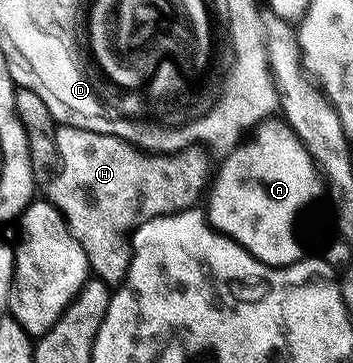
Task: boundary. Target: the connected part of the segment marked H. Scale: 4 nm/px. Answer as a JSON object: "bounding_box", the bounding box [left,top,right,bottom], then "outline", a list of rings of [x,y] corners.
{"bounding_box":[46,124,210,286],"outline":[[[69,124],[57,127],[56,141],[60,167],[46,186],[46,199],[62,214],[66,226],[70,226],[70,234],[78,238],[78,246],[86,250],[91,275],[109,286],[119,286],[128,277],[132,261],[132,233],[155,216],[169,216],[171,212],[185,212],[193,207],[210,184],[209,153],[200,146],[167,154],[148,152],[117,136],[98,134]]]}

